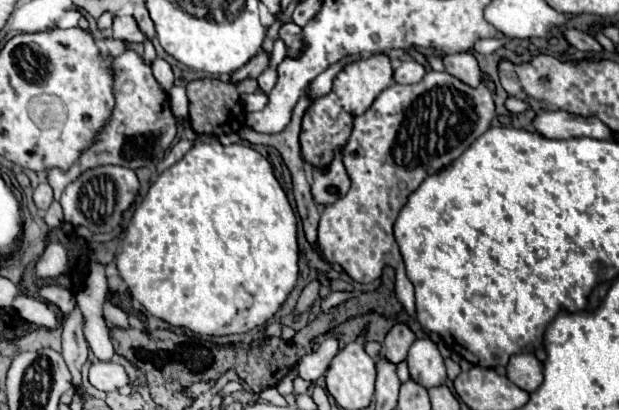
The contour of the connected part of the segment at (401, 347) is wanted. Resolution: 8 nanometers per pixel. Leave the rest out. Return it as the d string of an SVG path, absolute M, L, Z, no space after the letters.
M404 322L394 324L388 330L386 340L384 340L384 354L386 354L386 358L392 360L392 362L396 362L396 364L402 362L406 358L406 354L408 354L410 344L414 340L416 340L416 336L414 336L414 332L410 330L408 324L404 324Z

